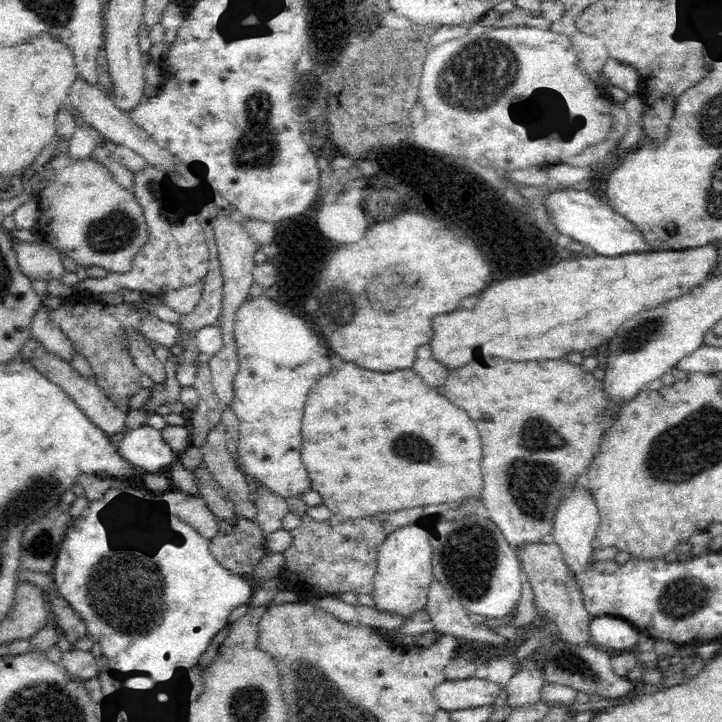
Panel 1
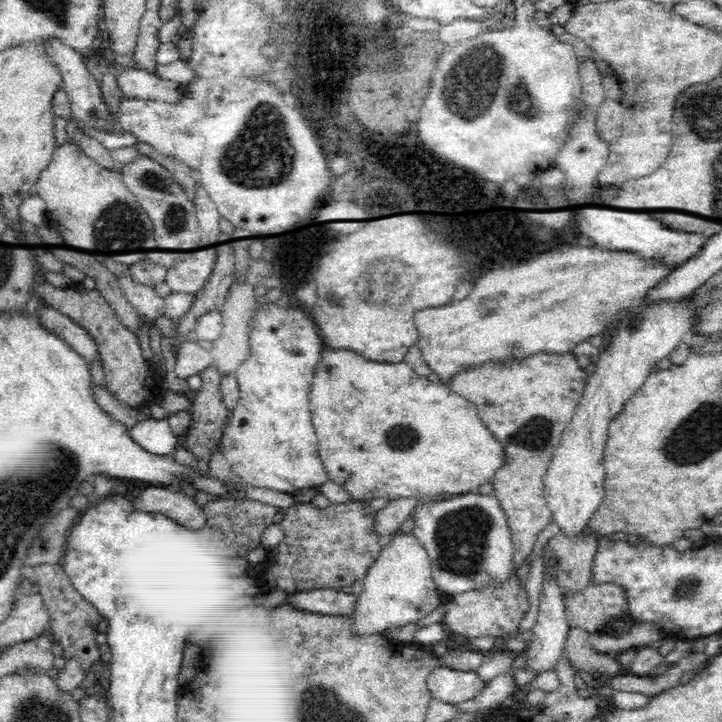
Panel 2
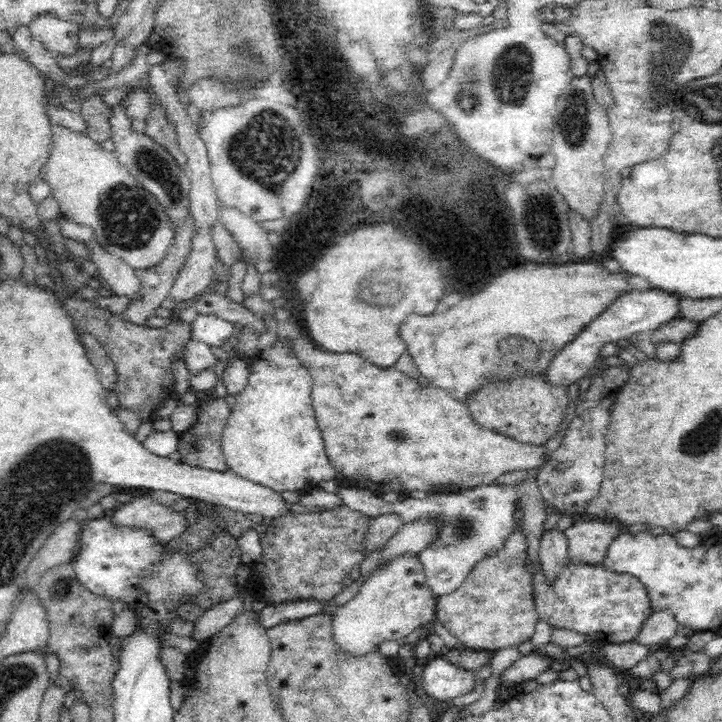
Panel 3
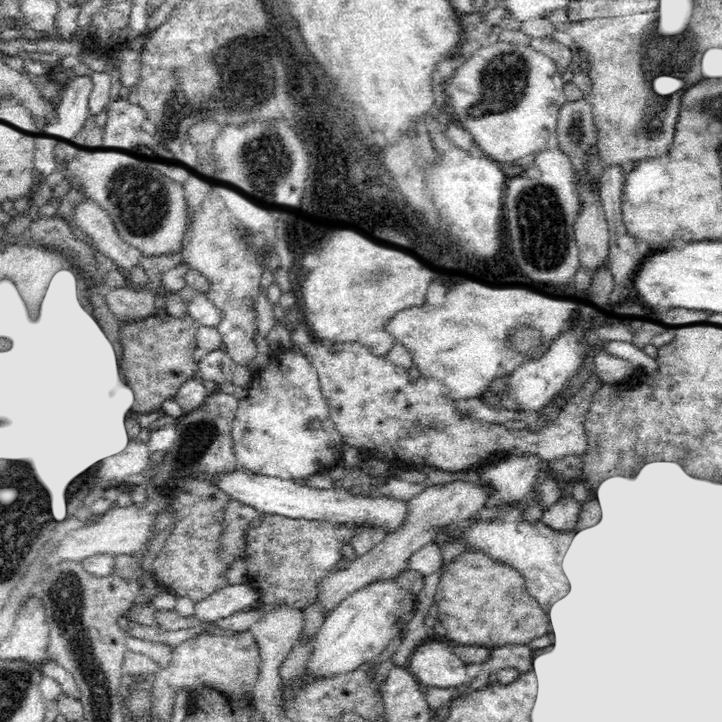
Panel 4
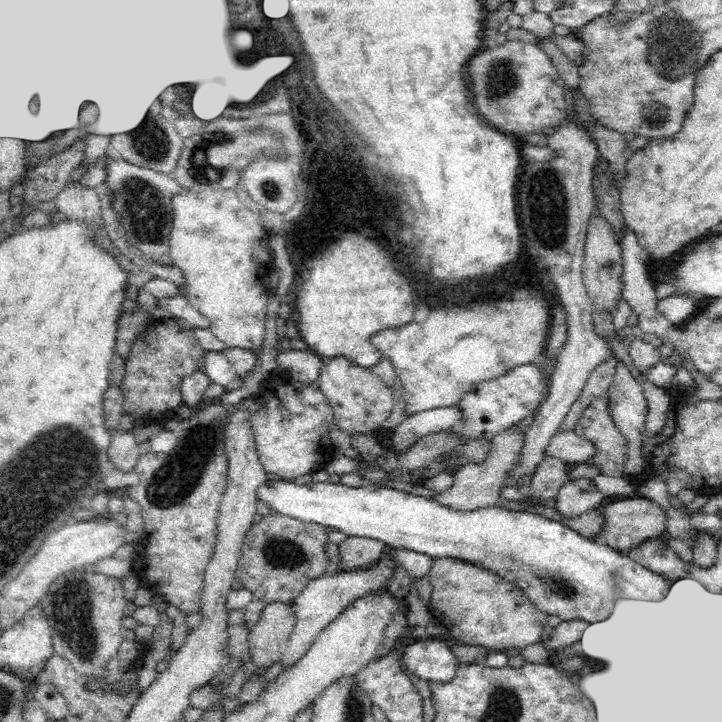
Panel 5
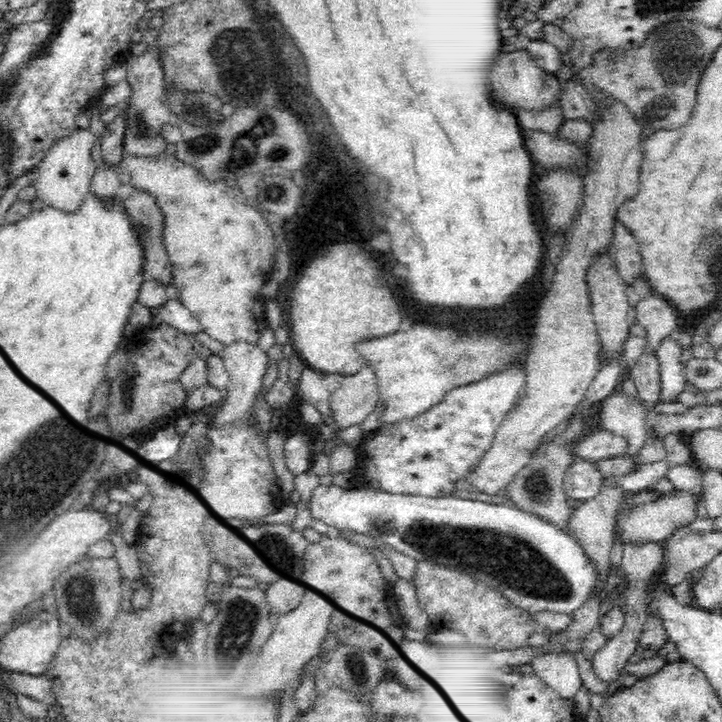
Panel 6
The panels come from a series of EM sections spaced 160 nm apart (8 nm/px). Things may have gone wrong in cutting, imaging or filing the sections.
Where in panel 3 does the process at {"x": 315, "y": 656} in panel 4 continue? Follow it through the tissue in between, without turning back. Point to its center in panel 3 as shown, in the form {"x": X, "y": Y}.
{"x": 396, "y": 601}

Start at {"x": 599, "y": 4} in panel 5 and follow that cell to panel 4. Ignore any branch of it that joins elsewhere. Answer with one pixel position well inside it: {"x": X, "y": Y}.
{"x": 600, "y": 4}

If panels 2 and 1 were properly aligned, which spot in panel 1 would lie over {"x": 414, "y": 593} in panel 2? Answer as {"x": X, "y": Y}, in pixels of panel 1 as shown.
{"x": 414, "y": 597}

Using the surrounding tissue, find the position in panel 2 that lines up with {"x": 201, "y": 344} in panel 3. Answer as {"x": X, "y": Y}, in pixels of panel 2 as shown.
{"x": 201, "y": 337}

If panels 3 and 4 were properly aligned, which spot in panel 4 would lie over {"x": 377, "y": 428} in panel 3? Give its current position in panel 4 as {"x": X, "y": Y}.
{"x": 379, "y": 419}

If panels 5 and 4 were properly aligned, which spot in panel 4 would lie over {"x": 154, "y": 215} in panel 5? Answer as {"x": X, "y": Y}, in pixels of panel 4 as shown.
{"x": 157, "y": 204}

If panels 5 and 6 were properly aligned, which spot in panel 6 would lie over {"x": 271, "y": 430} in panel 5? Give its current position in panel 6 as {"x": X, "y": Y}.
{"x": 265, "y": 438}

